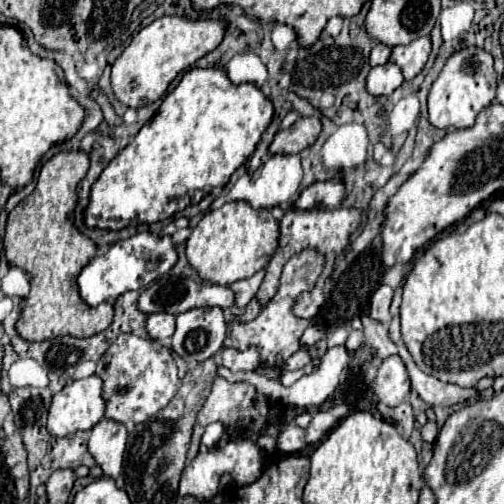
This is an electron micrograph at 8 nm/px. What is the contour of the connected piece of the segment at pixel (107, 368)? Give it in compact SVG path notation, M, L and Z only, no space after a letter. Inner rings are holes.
M120 334L110 348L106 350L106 354L98 360L98 368L96 374L102 378L102 398L106 402L106 412L104 418L114 420L114 422L128 422L134 420L134 424L140 424L144 420L148 420L150 416L158 414L176 394L178 390L178 368L176 362L172 358L172 350L162 346L162 342L152 340L152 338L140 338L134 334Z

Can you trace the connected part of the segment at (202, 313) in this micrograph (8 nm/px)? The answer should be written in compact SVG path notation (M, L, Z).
M196 308L176 316L172 350L186 362L204 362L216 356L228 338L224 310Z

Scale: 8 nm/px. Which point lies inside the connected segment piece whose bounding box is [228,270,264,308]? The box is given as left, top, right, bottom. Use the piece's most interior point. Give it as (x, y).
(244, 290)

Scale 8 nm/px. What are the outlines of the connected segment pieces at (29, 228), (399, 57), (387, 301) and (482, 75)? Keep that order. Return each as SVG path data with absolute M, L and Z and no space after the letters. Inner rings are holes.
M58 152L40 170L38 184L6 220L4 254L12 266L30 274L30 294L24 298L22 314L16 322L16 332L28 342L42 342L56 336L88 338L104 332L112 318L112 306L90 308L78 294L78 270L96 256L96 244L80 234L70 220L76 208L76 186L88 172L88 154Z
M430 36L416 38L408 46L394 46L390 60L402 68L404 80L412 80L426 64L430 54Z
M380 286L372 294L372 298L370 298L370 312L368 312L368 316L372 320L378 320L382 324L388 324L392 320L392 316L390 316L392 296L394 296L394 290L390 286Z
M476 46L454 52L428 92L428 120L436 128L470 128L482 108L496 98L492 56Z

